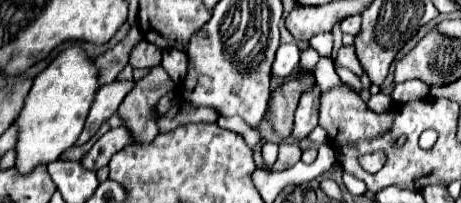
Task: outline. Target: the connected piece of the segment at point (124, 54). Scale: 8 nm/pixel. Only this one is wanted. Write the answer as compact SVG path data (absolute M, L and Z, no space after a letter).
M132 26L130 32L122 42L118 42L112 50L106 50L102 56L96 58L96 68L102 72L100 82L110 84L116 80L116 76L122 72L122 68L128 64L128 56L132 48L142 40L142 32L138 26Z

